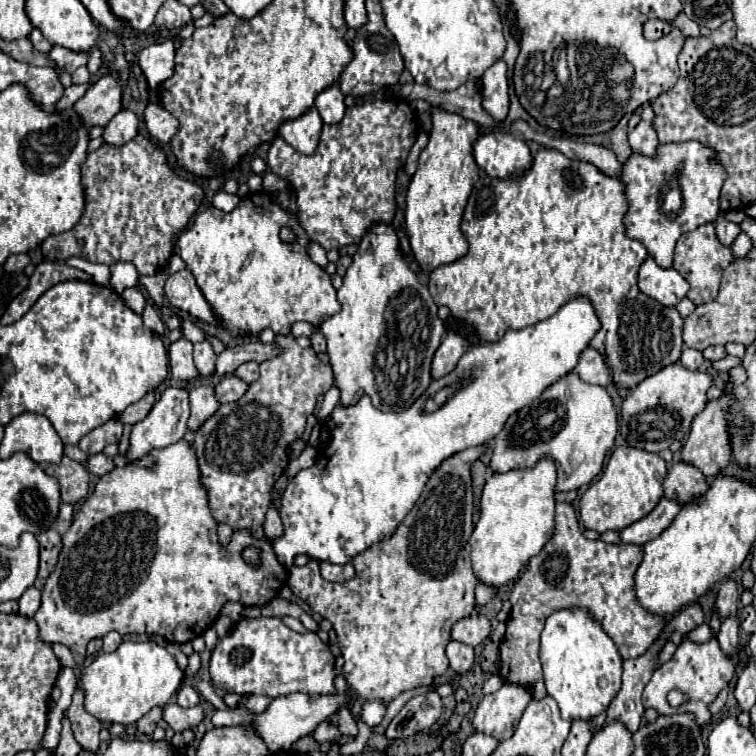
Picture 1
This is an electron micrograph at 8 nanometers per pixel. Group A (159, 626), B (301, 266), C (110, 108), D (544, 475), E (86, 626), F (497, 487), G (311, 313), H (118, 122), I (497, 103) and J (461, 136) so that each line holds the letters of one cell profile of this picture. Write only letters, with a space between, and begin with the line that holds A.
A E
B G
C
D F
H
I
J

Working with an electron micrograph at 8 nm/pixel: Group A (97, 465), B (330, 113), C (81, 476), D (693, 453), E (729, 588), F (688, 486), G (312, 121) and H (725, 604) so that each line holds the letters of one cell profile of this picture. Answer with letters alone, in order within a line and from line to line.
A
B
C
D
E H
F
G

